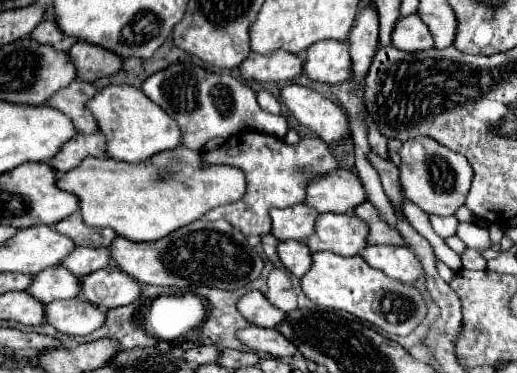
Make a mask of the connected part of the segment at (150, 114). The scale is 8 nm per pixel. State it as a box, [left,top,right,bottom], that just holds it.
[87,84,181,162]

